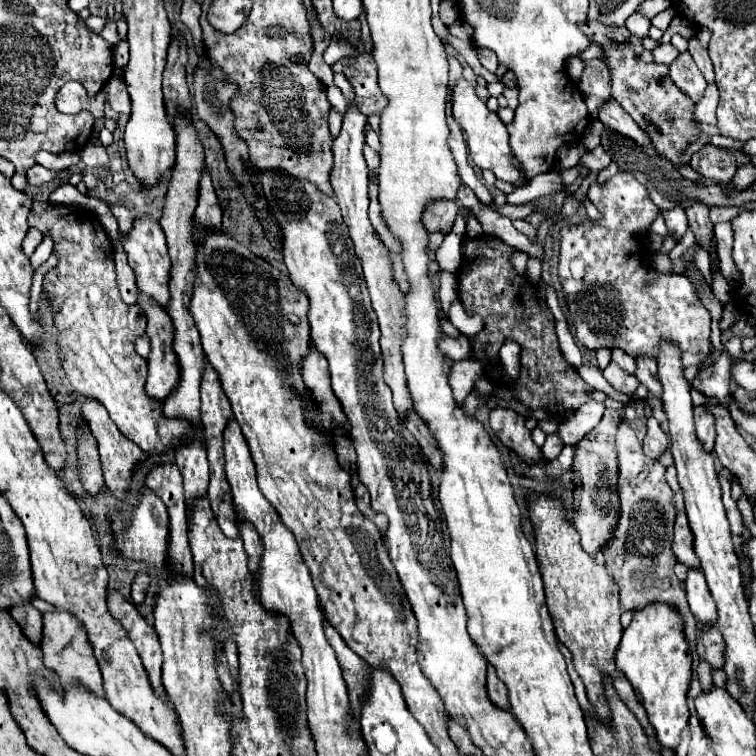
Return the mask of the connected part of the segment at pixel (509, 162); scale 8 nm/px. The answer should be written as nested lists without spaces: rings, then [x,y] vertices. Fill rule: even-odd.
[[[458,79],[452,89],[452,117],[462,127],[466,141],[468,141],[470,157],[480,169],[490,169],[498,179],[510,181],[516,185],[522,185],[526,181],[526,177],[522,177],[520,171],[516,171],[516,159],[512,159],[506,125],[500,121],[496,113],[492,113],[486,107],[486,103],[476,95],[474,85],[466,79]]]

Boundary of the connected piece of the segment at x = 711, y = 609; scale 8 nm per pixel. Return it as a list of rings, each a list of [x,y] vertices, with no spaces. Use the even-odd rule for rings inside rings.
[[[688,569],[688,577],[684,581],[688,593],[688,605],[696,619],[704,619],[704,623],[716,623],[716,605],[712,603],[712,595],[708,595],[708,585],[704,583],[704,575],[700,569]]]

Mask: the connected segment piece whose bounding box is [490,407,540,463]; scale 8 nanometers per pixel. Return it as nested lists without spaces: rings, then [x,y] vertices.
[[[494,407],[490,411],[490,427],[500,441],[522,455],[528,463],[534,463],[540,459],[540,447],[532,441],[532,431],[524,425],[524,421],[524,415],[518,415],[506,407]]]

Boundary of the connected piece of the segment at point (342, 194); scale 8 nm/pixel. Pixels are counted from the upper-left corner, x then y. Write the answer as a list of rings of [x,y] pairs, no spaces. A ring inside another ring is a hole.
[[[350,103],[344,113],[340,135],[336,137],[336,141],[332,145],[334,167],[332,167],[330,183],[336,193],[338,205],[342,209],[342,217],[348,225],[348,233],[354,243],[356,257],[362,261],[372,307],[378,315],[378,323],[380,323],[380,331],[382,331],[380,347],[382,347],[382,359],[384,359],[384,381],[392,389],[396,411],[400,415],[404,415],[406,409],[412,409],[412,399],[408,395],[408,387],[406,387],[406,379],[404,379],[404,365],[402,365],[402,355],[400,355],[400,335],[404,335],[404,331],[400,331],[400,323],[404,323],[404,311],[400,311],[402,291],[398,289],[398,285],[392,279],[392,267],[390,267],[390,259],[386,255],[386,247],[374,237],[374,229],[368,219],[368,203],[370,203],[370,199],[368,199],[368,167],[366,167],[366,161],[362,155],[362,149],[366,145],[364,127],[366,127],[366,117],[358,111],[356,103]]]

